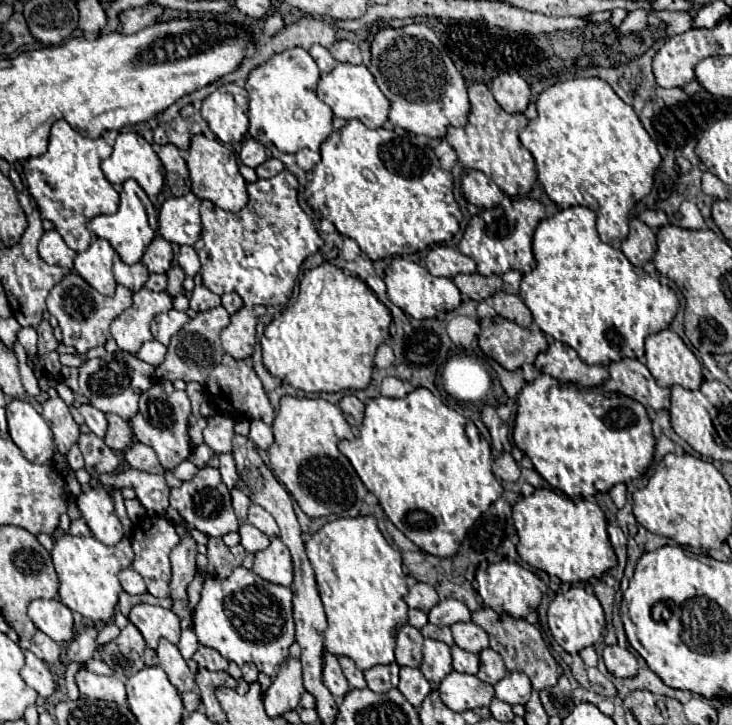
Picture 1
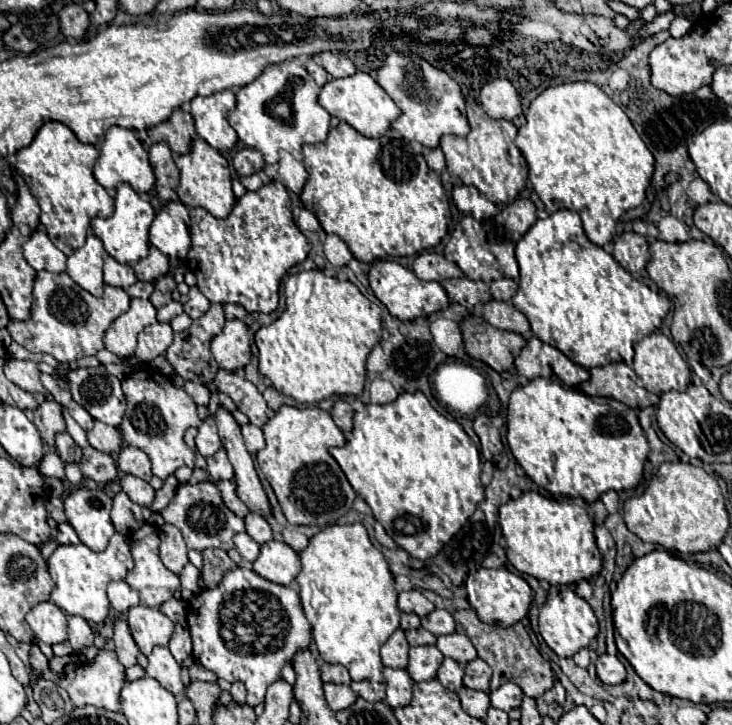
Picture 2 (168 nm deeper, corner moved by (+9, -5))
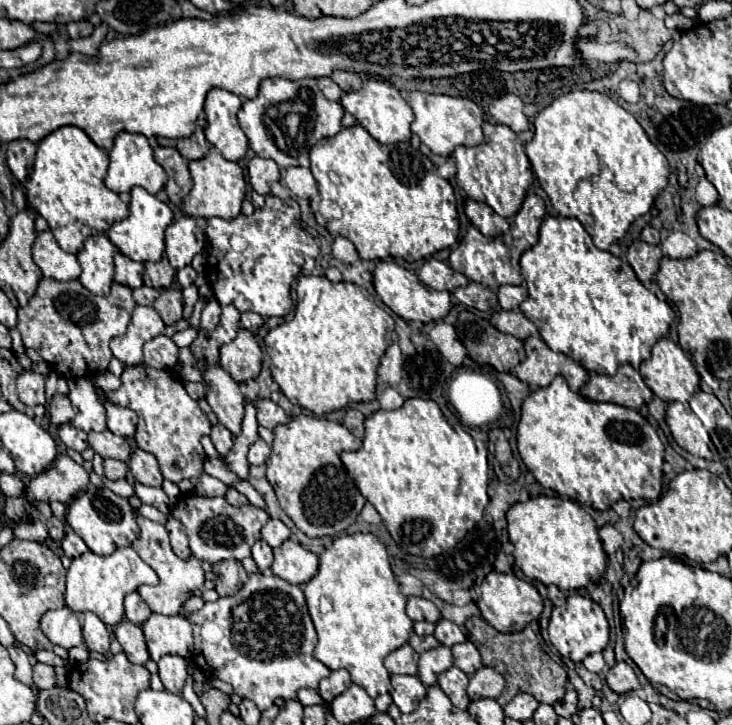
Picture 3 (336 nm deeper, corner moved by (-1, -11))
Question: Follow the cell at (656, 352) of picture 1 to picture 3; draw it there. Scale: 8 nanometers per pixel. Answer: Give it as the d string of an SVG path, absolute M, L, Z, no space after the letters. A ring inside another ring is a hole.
M660 339L652 347L652 357L640 365L640 375L652 393L668 403L688 403L700 385L692 361L672 339Z

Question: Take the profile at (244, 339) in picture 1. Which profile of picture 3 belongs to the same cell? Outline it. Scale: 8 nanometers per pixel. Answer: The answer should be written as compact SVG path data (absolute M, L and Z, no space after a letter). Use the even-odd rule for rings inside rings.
M240 329L234 341L220 347L220 365L236 383L256 379L262 367L262 351L254 335L246 329Z

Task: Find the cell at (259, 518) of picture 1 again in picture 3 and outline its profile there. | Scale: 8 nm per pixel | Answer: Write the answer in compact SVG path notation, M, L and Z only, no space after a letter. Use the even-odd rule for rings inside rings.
M268 519L268 523L262 527L262 539L272 547L280 547L280 543L284 543L290 537L290 529L280 521L280 519Z

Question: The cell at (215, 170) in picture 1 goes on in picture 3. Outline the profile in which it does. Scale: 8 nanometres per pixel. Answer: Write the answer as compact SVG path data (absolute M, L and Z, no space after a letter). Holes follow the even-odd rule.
M210 147L206 157L198 161L190 161L190 175L192 175L194 185L182 203L182 209L188 217L234 219L236 215L240 215L240 205L246 195L246 181L244 181L242 167L238 163L226 161L216 147Z

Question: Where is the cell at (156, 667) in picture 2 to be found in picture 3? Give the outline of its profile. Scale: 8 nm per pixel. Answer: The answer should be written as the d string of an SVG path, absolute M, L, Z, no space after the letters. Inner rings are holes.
M164 655L164 659L158 661L158 675L170 693L182 693L182 687L188 677L186 661L180 655Z

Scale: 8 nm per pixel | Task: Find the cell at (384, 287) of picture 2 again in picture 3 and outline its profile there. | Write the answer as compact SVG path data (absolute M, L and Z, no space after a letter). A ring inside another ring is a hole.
M378 261L376 269L372 273L372 283L378 293L378 297L388 305L398 317L404 321L422 321L422 323L434 323L448 315L452 303L448 291L434 291L428 289L412 271L396 265L394 261Z

